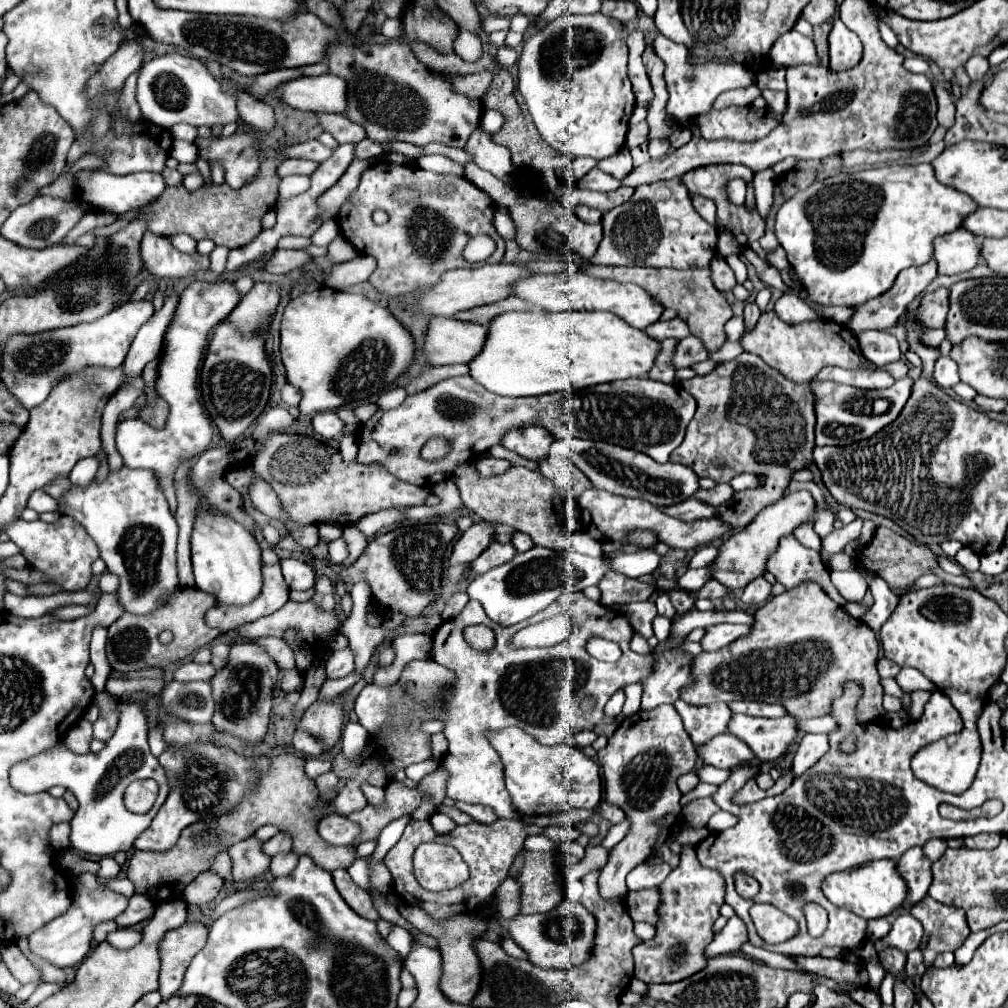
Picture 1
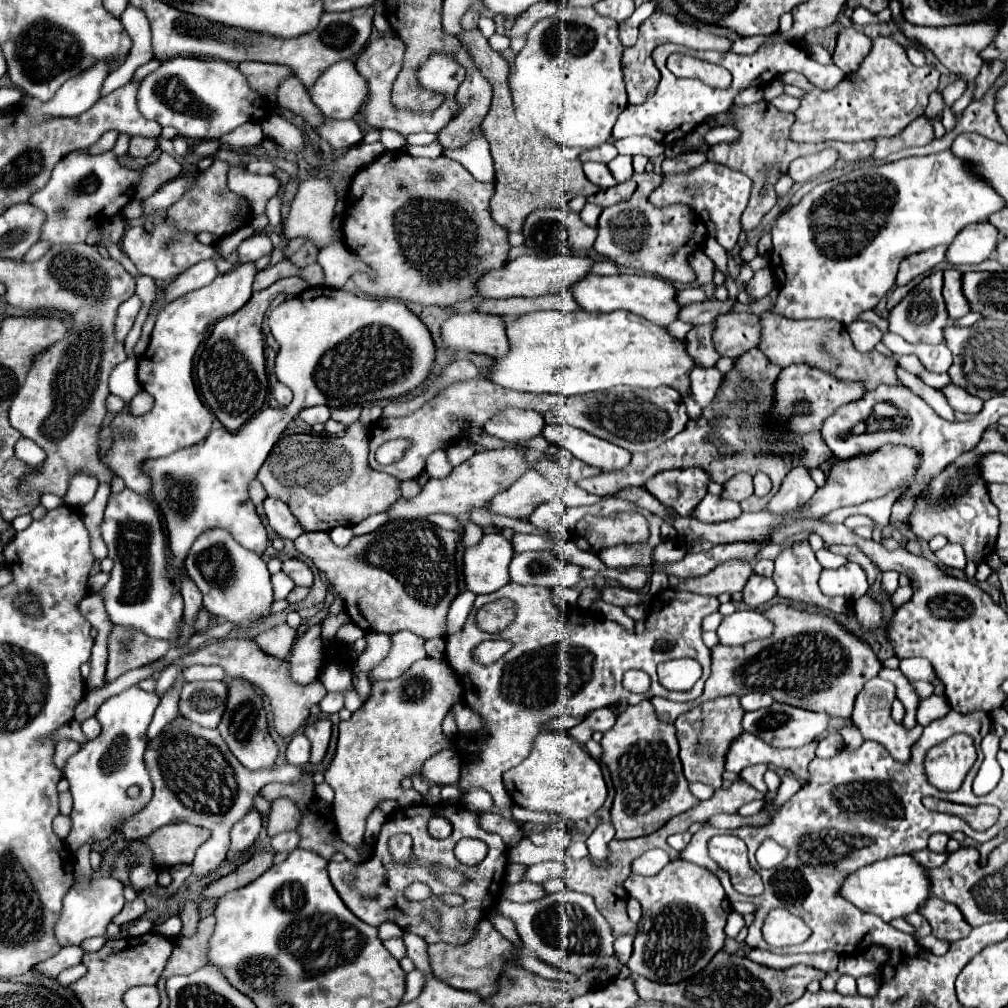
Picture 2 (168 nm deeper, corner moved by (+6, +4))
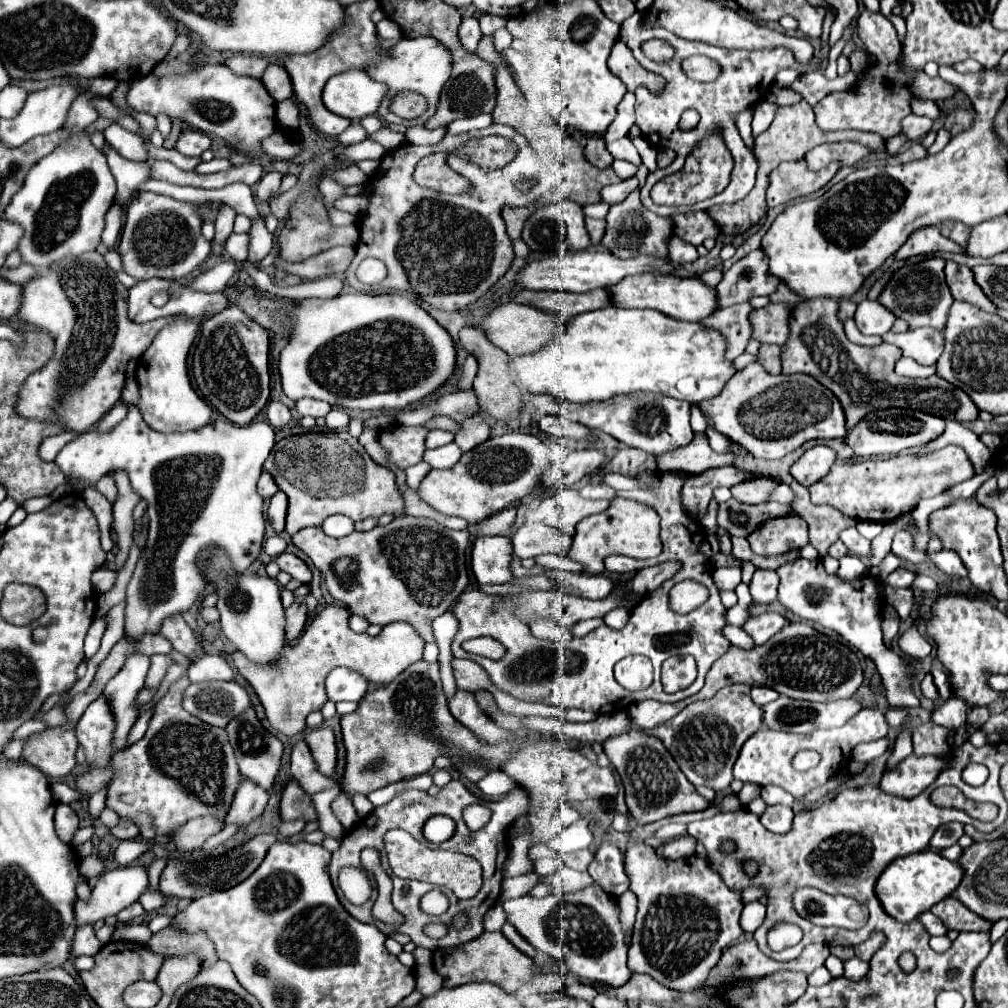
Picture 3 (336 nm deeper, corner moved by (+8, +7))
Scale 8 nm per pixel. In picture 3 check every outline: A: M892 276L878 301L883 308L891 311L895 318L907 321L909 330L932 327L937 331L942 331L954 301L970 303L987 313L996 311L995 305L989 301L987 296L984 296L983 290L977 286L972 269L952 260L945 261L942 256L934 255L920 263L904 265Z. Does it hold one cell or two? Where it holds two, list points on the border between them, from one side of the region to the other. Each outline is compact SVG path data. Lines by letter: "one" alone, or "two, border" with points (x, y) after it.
A: two, border (946, 261), (943, 272), (946, 285), (954, 300)

